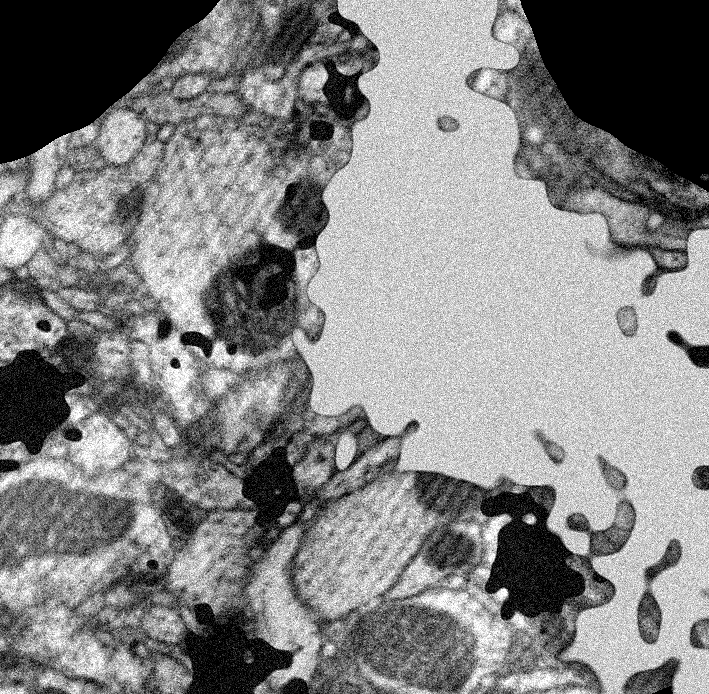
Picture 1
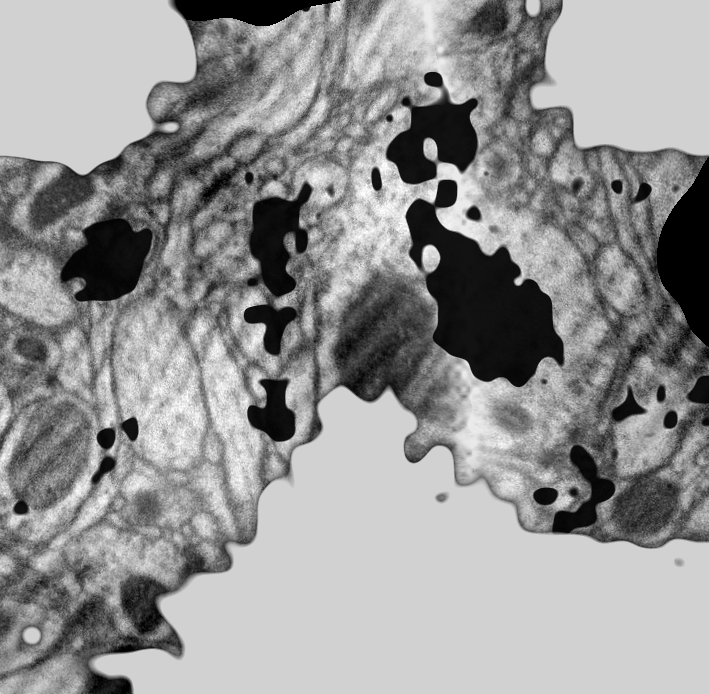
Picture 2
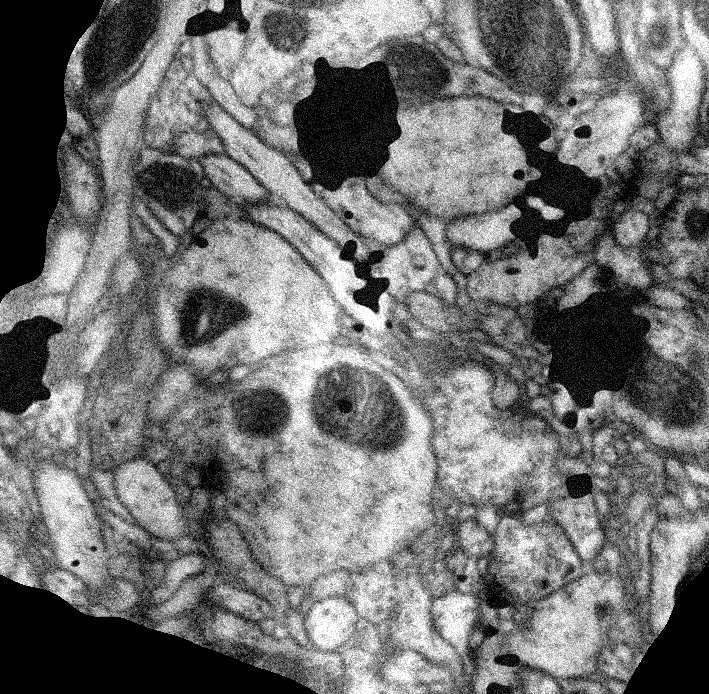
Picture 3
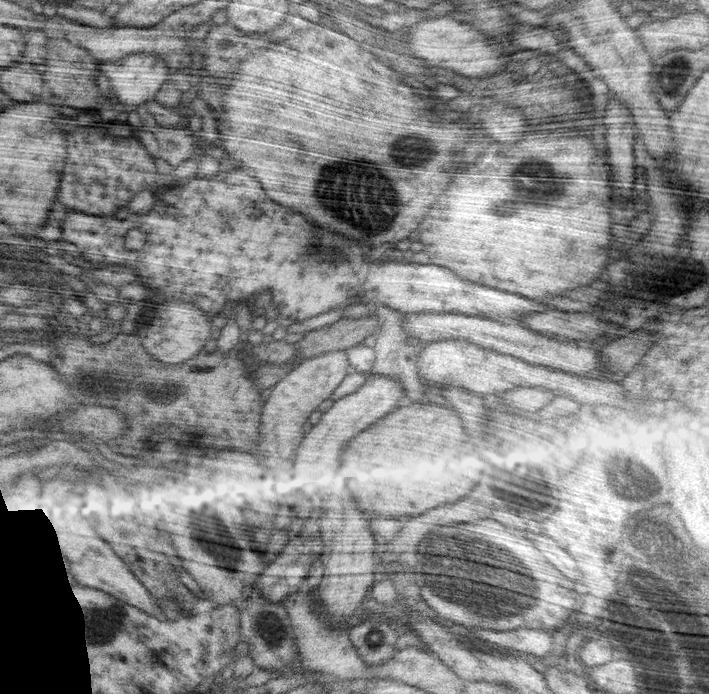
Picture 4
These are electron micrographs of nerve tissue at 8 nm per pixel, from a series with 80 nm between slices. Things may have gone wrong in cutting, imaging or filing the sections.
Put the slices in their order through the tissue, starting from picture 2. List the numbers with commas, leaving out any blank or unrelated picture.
2, 4, 3, 1

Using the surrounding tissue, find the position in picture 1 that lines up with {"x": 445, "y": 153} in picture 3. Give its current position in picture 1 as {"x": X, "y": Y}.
{"x": 372, "y": 536}

